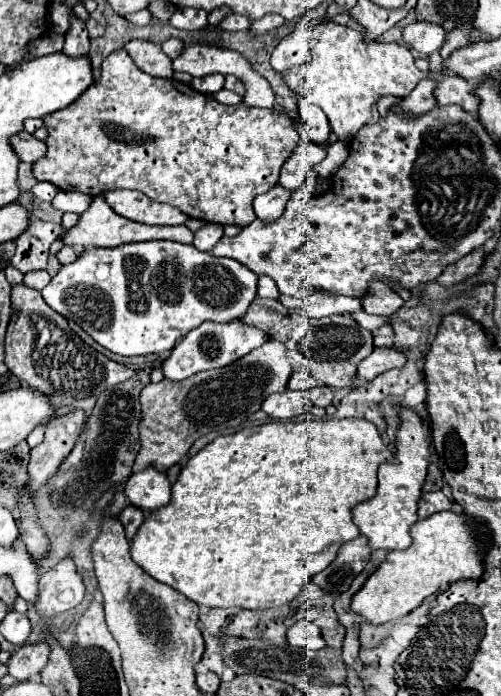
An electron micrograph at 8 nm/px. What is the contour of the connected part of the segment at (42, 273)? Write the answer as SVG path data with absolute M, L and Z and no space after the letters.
M36 270L36 272L28 272L24 276L24 284L34 288L34 290L42 290L46 284L50 282L50 274L46 270Z

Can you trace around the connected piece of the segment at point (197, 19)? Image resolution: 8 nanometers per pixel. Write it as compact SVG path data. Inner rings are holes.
M178 8L172 18L170 24L180 28L180 30L202 30L208 24L208 14L200 8Z

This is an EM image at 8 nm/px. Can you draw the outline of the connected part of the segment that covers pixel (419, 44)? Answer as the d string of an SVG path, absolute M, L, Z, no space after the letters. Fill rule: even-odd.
M412 22L402 28L404 44L420 56L430 56L438 52L446 42L446 34L448 32L440 24L430 22Z

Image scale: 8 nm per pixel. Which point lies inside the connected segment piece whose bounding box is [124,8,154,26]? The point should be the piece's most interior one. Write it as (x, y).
(143, 17)

